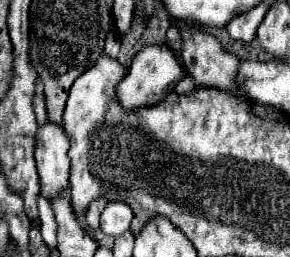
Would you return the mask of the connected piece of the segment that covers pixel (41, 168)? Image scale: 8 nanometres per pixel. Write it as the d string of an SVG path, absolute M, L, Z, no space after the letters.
M45 123L37 131L35 161L41 179L41 195L45 199L53 193L69 189L69 139L61 125Z

